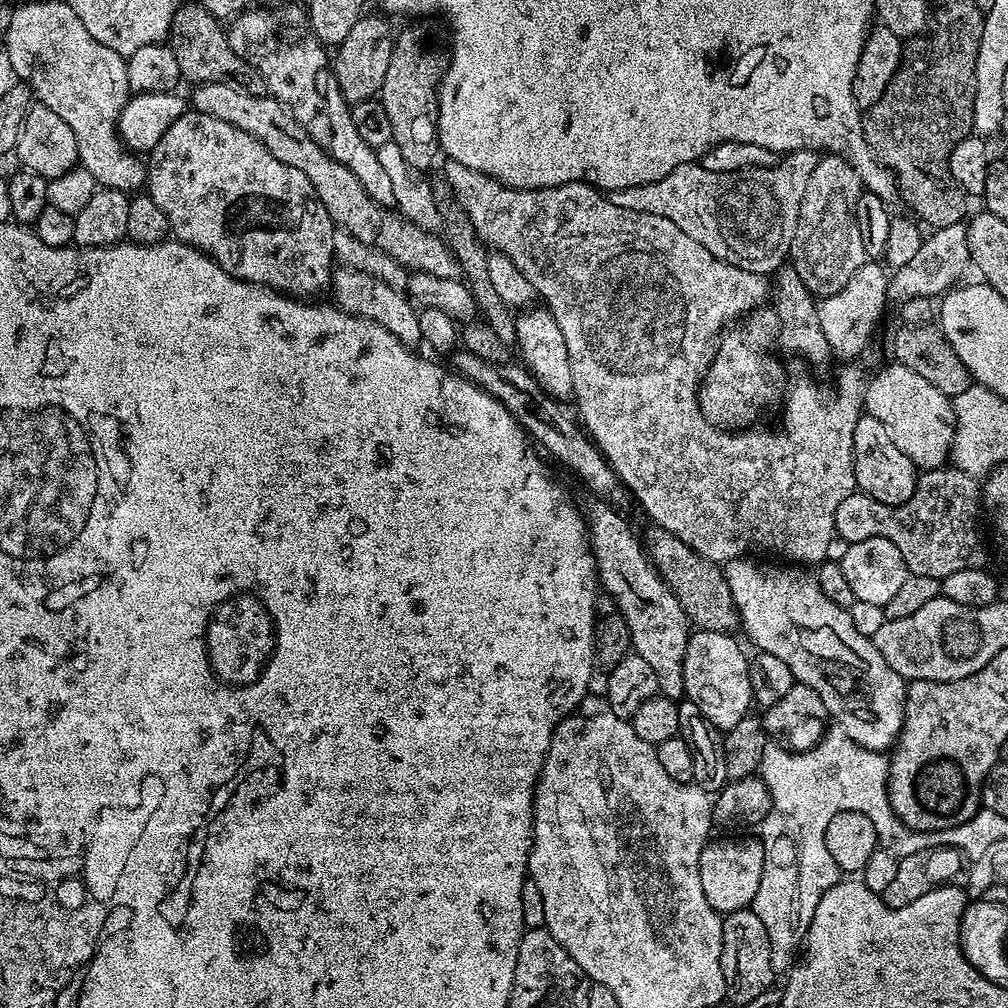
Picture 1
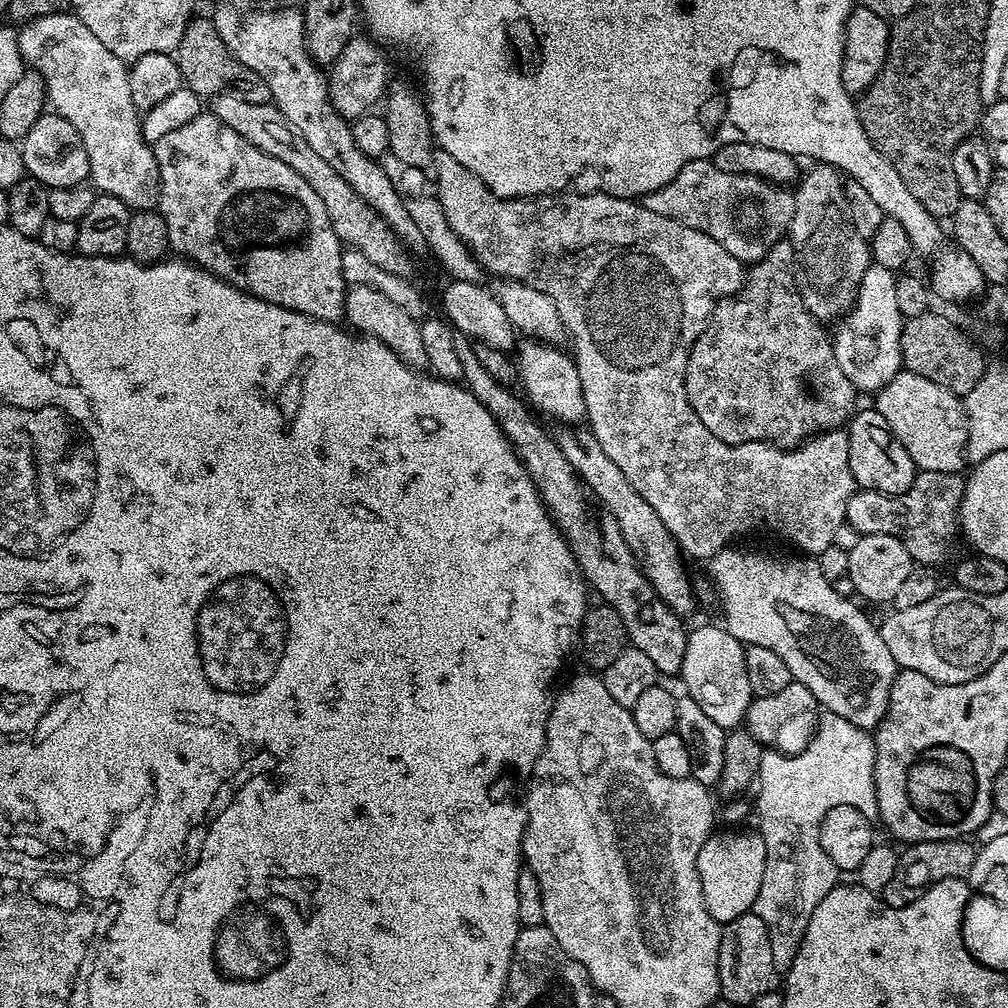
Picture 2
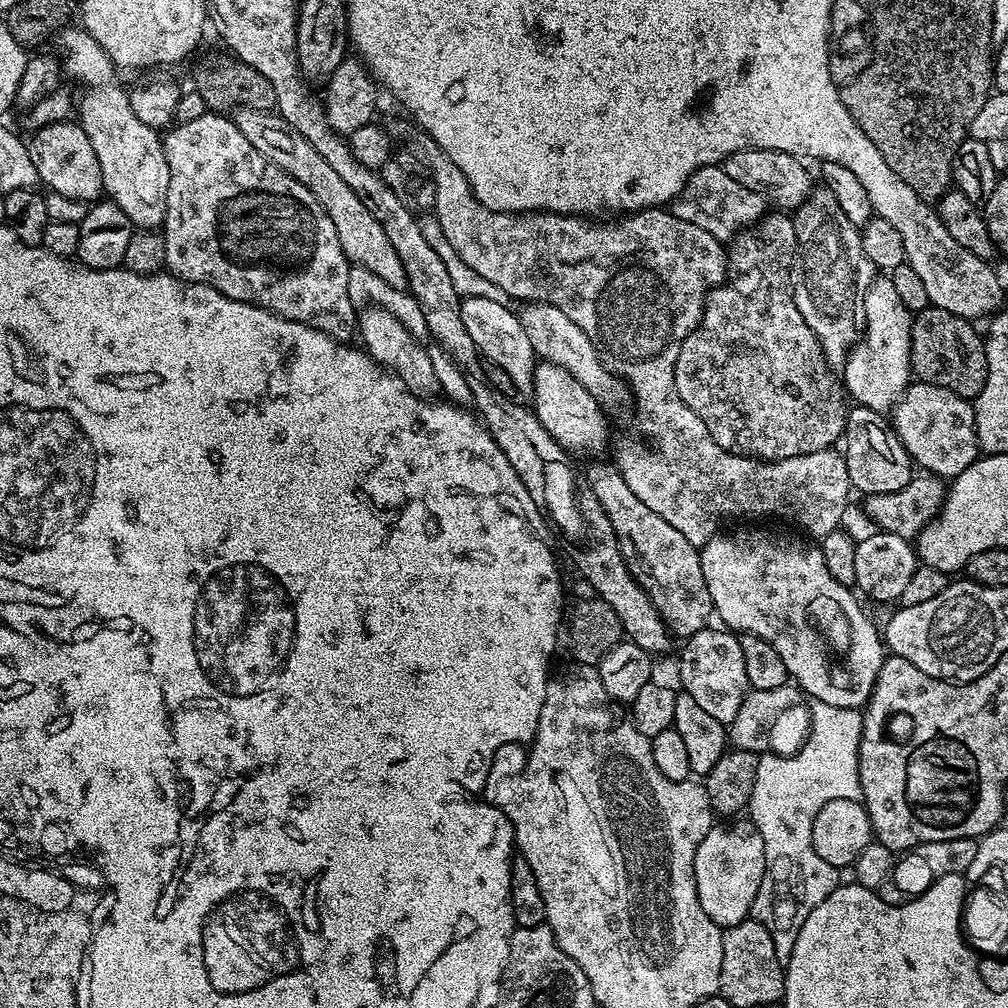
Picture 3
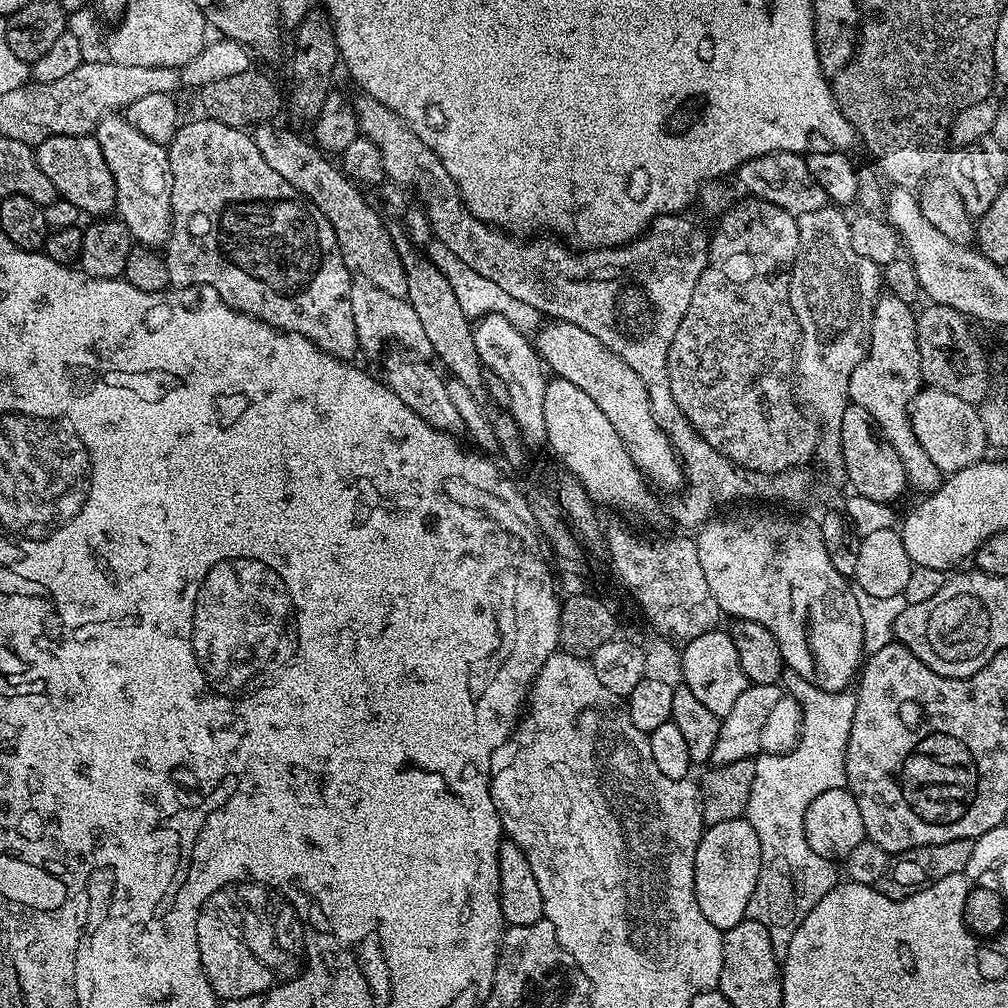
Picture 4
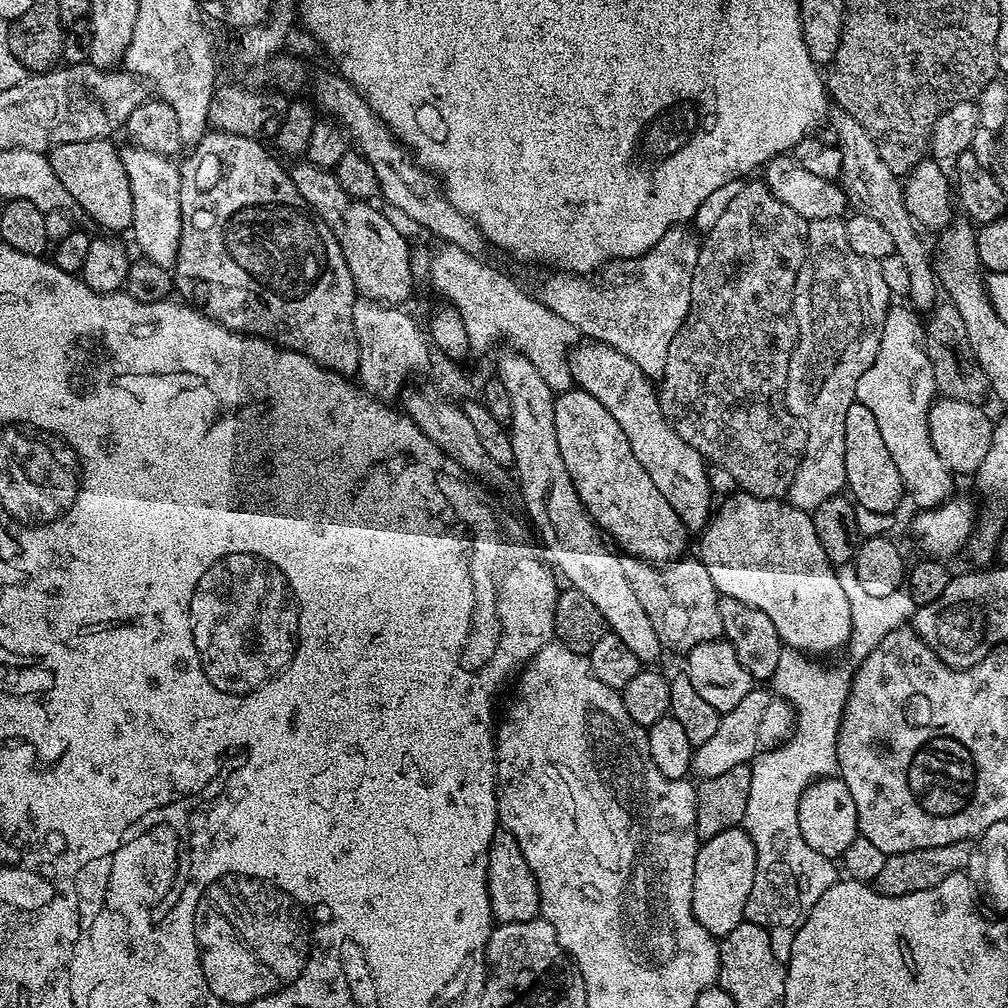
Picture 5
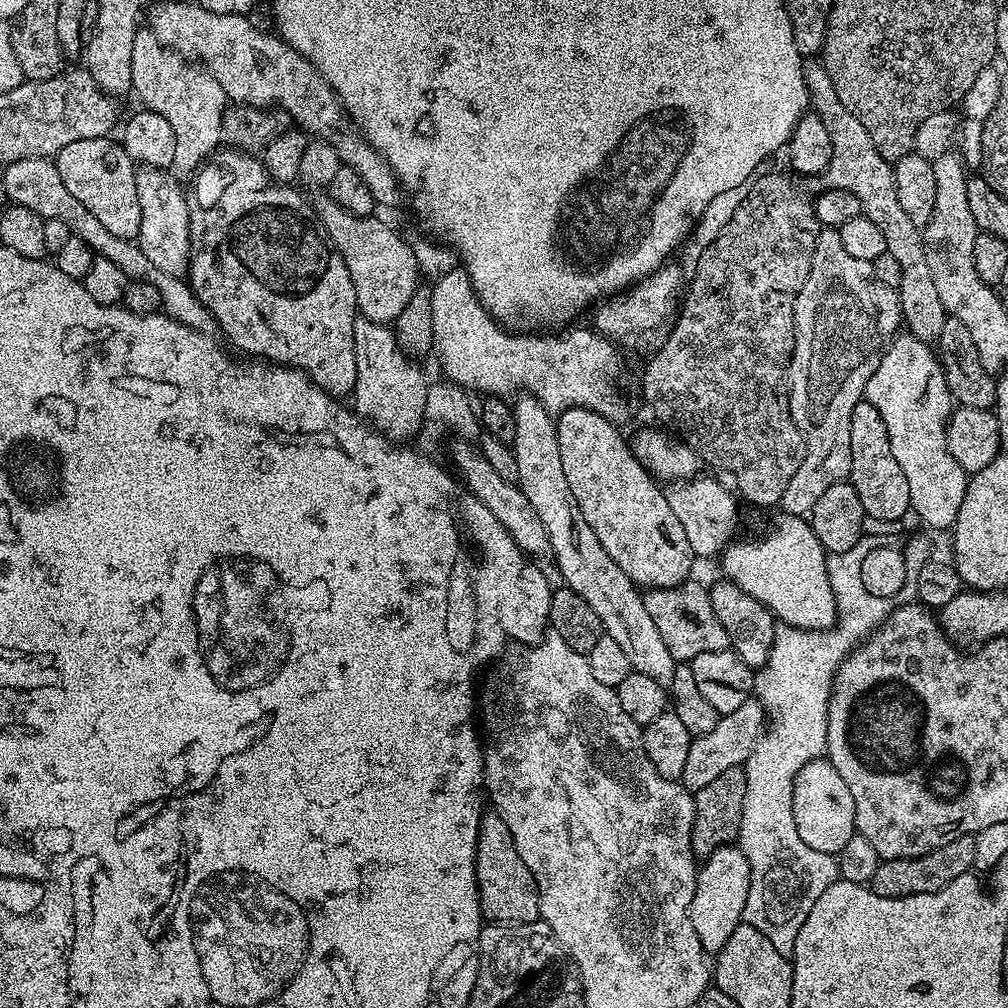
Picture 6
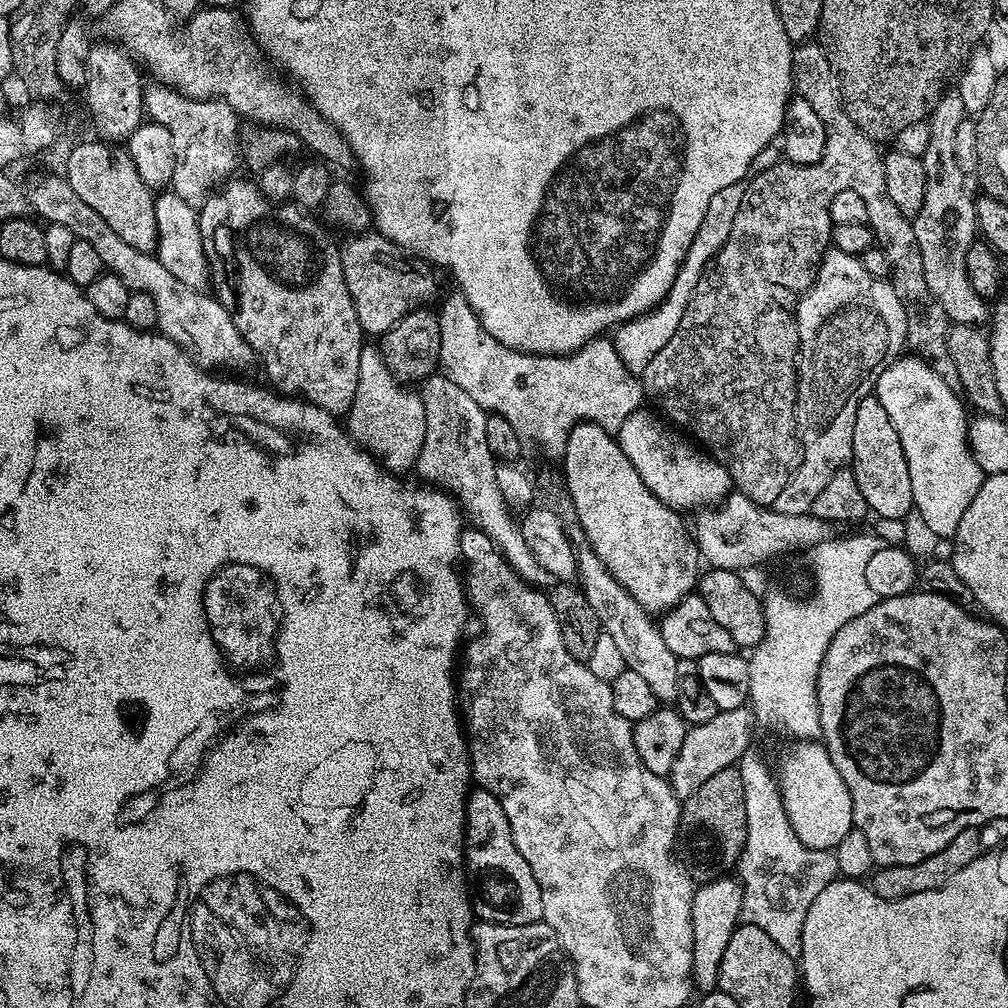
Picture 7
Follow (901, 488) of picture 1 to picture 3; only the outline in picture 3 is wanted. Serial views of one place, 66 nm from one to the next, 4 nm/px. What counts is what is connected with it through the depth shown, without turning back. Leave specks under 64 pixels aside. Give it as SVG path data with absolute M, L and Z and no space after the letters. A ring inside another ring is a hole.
M859 406L849 407L843 444L842 455L846 462L848 481L857 493L864 492L865 497L890 494L894 490L902 490L902 486L911 482L914 461L881 413Z

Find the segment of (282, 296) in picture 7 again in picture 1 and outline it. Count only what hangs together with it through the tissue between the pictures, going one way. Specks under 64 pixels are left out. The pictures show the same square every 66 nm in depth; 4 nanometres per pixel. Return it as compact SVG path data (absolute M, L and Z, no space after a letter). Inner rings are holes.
M185 110L182 118L158 138L158 146L154 146L146 160L146 195L154 198L156 205L162 209L168 219L168 231L175 239L204 252L226 274L236 280L249 280L252 284L262 284L274 292L282 292L293 298L316 298L323 288L327 289L332 283L334 257L332 254L332 234L334 225L330 214L326 214L326 206L318 198L310 178L302 174L302 170L294 170L294 166L286 166L286 162L278 162L266 146L258 138L246 134L246 130L238 130L238 126L230 126L230 122L222 122L222 118L210 118L210 114L202 114L195 110Z

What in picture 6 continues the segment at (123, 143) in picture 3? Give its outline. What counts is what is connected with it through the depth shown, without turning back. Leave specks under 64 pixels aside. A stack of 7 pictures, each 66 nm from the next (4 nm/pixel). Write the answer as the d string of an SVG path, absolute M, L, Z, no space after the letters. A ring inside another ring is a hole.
M162 168L136 169L136 185L138 186L138 206L142 206L142 226L138 243L142 254L162 274L187 277L188 259L192 253L190 246L190 218L188 217L188 196L180 189L177 177L171 171Z

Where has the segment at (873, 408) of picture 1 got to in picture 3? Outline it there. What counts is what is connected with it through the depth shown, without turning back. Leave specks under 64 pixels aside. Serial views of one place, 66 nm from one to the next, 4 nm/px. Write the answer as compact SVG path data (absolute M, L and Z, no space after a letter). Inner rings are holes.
M909 383L908 389L890 413L890 424L902 446L925 473L955 478L981 455L976 437L976 409L969 401L942 386Z

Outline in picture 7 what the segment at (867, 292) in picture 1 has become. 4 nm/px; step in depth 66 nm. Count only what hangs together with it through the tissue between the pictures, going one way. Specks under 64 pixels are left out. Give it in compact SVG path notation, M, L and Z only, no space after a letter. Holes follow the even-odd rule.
M915 354L901 355L894 361L878 378L874 395L894 422L894 430L898 430L898 442L902 442L902 454L906 454L910 470L914 509L940 538L955 536L966 506L974 502L986 475L968 446L970 416L964 413L965 401Z

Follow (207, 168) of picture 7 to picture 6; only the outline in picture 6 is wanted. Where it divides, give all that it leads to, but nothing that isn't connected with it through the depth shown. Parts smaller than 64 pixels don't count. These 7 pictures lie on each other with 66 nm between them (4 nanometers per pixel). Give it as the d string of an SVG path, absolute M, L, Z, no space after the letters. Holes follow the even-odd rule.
M140 30L136 33L134 54L130 58L130 74L132 75L132 92L144 103L141 105L149 112L162 114L162 118L166 118L166 122L170 122L170 126L174 126L172 168L177 173L195 173L200 165L221 147L224 138L222 118L225 108L230 104L228 95L222 90L222 86L218 86L218 82L211 72L189 62L179 52L166 47L151 30Z

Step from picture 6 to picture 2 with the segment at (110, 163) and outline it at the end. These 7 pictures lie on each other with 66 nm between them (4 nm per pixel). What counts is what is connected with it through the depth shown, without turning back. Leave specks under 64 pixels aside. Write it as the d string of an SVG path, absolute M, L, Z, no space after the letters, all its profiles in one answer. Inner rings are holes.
M45 111L38 122L30 126L18 147L25 173L47 189L78 188L90 177L90 158L86 158L86 146L82 146L78 130L74 130L74 126L56 112Z

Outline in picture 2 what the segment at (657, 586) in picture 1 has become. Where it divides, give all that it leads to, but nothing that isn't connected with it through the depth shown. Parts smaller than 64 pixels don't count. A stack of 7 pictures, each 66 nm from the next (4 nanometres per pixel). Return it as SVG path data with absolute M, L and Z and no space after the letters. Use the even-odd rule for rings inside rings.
M456 334L453 340L454 350L457 351L464 371L463 387L472 392L474 398L486 406L486 410L490 410L494 422L498 422L502 434L512 444L512 451L524 463L524 469L534 482L552 523L568 539L585 585L593 593L596 591L603 603L618 610L618 618L622 618L626 626L629 645L642 650L642 654L654 662L661 677L679 677L682 658L686 658L689 629L684 628L685 621L682 617L670 610L670 606L658 598L654 586L650 586L630 546L626 546L626 538L622 538L618 518L614 518L614 514L606 510L603 502L588 490L588 485L581 480L574 466L566 462L566 454L558 450L551 431L547 427L544 429L535 420L537 417L533 411L522 400L522 403L515 400L505 385L498 383L482 368L482 363L478 362L477 355L474 354L473 341L463 334Z

